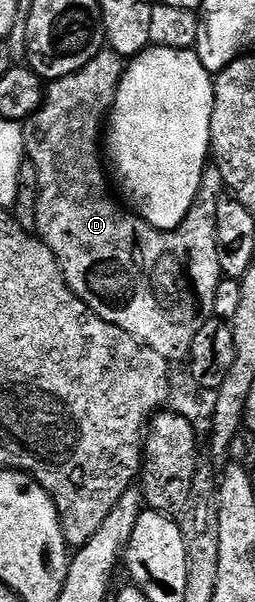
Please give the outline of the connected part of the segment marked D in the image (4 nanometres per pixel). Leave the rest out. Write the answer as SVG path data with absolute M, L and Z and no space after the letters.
M109 47L103 48L96 57L89 59L89 63L85 63L85 67L81 67L81 71L73 71L73 75L65 75L61 79L50 82L46 86L43 94L41 107L32 117L28 117L23 125L23 148L25 150L25 157L30 164L34 165L39 176L39 198L37 199L37 223L35 224L35 229L37 230L39 240L47 244L49 251L53 251L53 255L63 272L63 278L67 280L68 287L102 321L105 323L113 323L113 327L121 327L121 331L133 335L141 344L147 345L153 351L157 351L157 355L164 357L168 363L175 363L175 361L181 360L182 357L184 360L190 354L191 348L193 347L193 339L197 339L197 331L201 331L201 327L205 327L205 323L215 317L213 298L217 296L217 283L223 277L221 263L217 263L217 203L225 196L223 172L219 170L218 164L208 164L207 170L203 173L203 178L201 179L201 187L197 191L197 199L193 203L189 215L185 215L185 219L175 229L151 228L142 217L136 215L134 212L128 211L118 200L115 202L107 194L107 181L103 178L105 161L101 156L101 130L104 128L113 103L115 102L115 96L123 78L124 68L124 58L117 56Z

